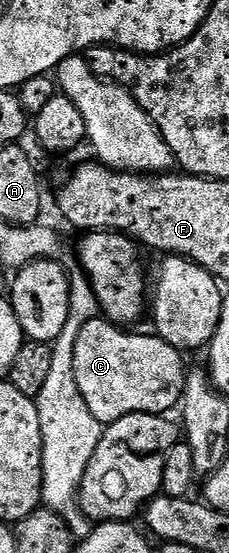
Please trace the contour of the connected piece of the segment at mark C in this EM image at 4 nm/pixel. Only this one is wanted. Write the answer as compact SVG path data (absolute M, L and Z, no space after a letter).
M98 317L84 325L77 336L73 349L73 373L77 377L77 389L89 405L89 413L97 417L101 424L116 423L121 417L133 413L162 415L180 406L186 385L188 368L183 367L184 356L173 345L154 333L148 335L130 335L130 330L116 325L106 318Z

